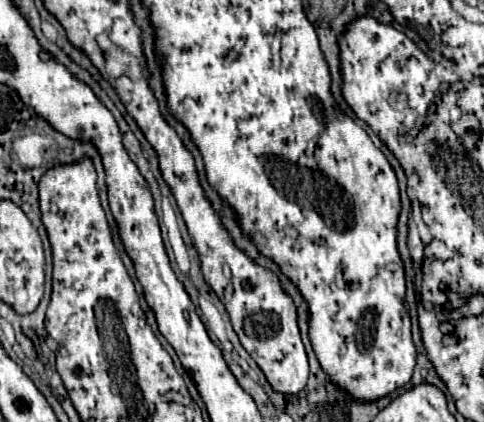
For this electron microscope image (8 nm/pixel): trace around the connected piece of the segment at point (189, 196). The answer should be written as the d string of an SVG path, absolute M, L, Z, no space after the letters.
M111 77L111 87L119 95L121 103L127 107L127 113L135 119L151 147L157 151L159 169L169 185L179 211L185 219L193 245L201 259L201 273L205 283L217 293L219 301L225 305L233 331L237 333L245 351L253 357L257 367L263 371L267 383L273 391L283 395L295 395L307 385L309 363L307 353L299 337L297 313L293 309L291 297L287 297L277 281L277 277L255 265L243 251L239 251L229 239L227 231L221 227L217 213L211 203L205 199L203 189L199 185L199 177L195 171L195 163L191 153L183 147L177 133L161 119L157 101L149 91L145 79L129 79L129 77Z

